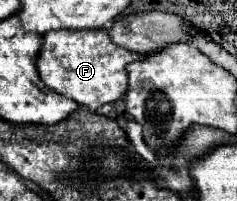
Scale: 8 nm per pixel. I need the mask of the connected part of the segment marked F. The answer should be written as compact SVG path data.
M57 30L43 34L43 46L37 56L37 68L41 82L87 106L91 112L95 112L101 104L119 100L127 90L127 70L125 64L141 60L141 54L135 54L127 48L115 46L105 30Z

